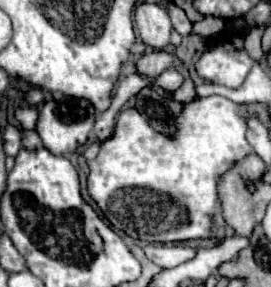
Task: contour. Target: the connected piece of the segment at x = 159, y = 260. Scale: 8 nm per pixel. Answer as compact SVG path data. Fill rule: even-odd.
M148 244L144 246L144 252L150 262L160 266L162 270L176 268L182 262L188 262L196 256L198 248L190 246L166 246L166 244Z

